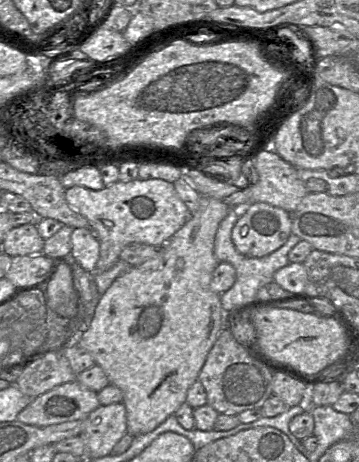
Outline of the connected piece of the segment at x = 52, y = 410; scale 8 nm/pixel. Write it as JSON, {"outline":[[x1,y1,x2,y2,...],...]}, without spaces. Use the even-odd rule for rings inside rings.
{"outline":[[77,381,64,383,34,398,16,420,38,427,82,420,100,406,97,393]]}

